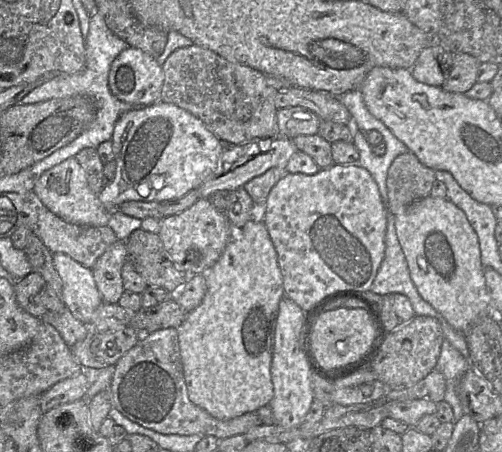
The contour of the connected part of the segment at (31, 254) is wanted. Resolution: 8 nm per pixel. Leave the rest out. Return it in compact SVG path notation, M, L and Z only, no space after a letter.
M34 233L28 238L24 252L33 272L39 273L47 283L47 311L63 312L62 281L53 266L53 253Z

